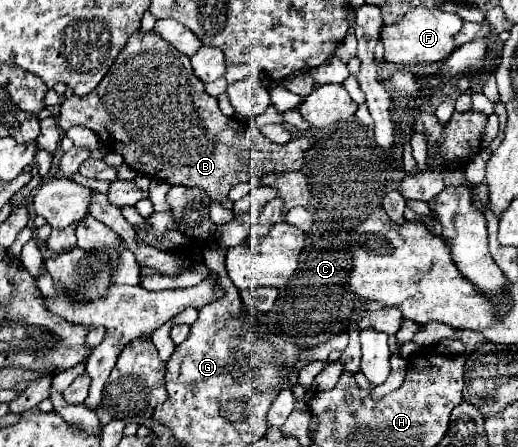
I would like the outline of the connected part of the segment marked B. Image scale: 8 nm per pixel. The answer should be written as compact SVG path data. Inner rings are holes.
M138 29L128 39L128 45L116 57L116 65L112 65L112 73L100 81L100 85L84 95L72 95L60 105L58 125L62 131L68 131L74 125L82 125L92 129L100 143L116 151L124 157L124 161L140 175L148 175L150 179L168 181L172 185L186 185L204 189L212 201L222 203L228 199L228 193L238 183L244 183L252 177L260 177L260 173L270 171L300 171L304 165L304 153L314 145L314 137L294 137L292 141L278 145L266 139L254 123L244 123L238 117L222 115L216 97L210 97L204 91L204 83L192 73L190 59L180 51L172 49L156 31Z

